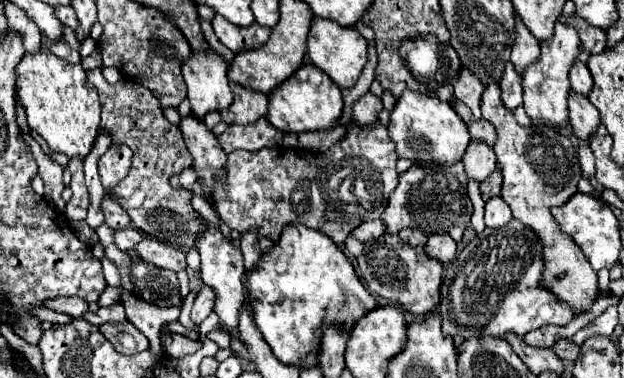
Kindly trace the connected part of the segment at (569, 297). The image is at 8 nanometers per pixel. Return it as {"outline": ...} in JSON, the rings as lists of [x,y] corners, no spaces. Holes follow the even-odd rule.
{"outline":[[[489,83],[485,87],[481,113],[489,123],[493,123],[497,131],[493,149],[503,169],[501,197],[509,203],[513,217],[529,225],[541,237],[545,259],[543,285],[549,287],[575,313],[587,311],[595,303],[599,291],[597,273],[587,263],[583,251],[579,251],[579,247],[575,247],[575,243],[571,243],[571,239],[567,239],[567,235],[559,231],[559,223],[555,223],[555,217],[551,215],[551,207],[563,205],[577,191],[577,181],[583,177],[575,141],[571,139],[571,135],[563,135],[561,131],[555,131],[545,123],[531,123],[527,127],[521,127],[515,121],[513,113],[503,107],[499,83]],[[559,273],[563,273],[563,279],[557,277]]]}

